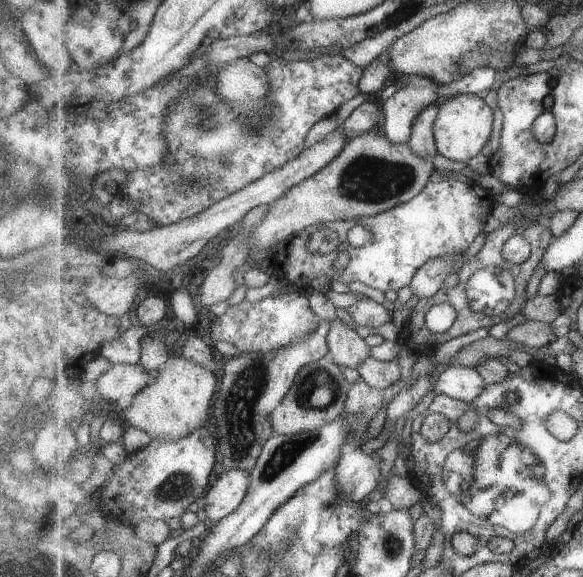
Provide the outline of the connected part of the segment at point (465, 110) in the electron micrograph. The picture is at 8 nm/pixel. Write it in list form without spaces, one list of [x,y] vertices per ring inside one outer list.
[[[461,93],[437,107],[435,140],[440,155],[458,162],[468,162],[478,156],[494,130],[494,110],[474,93]]]

